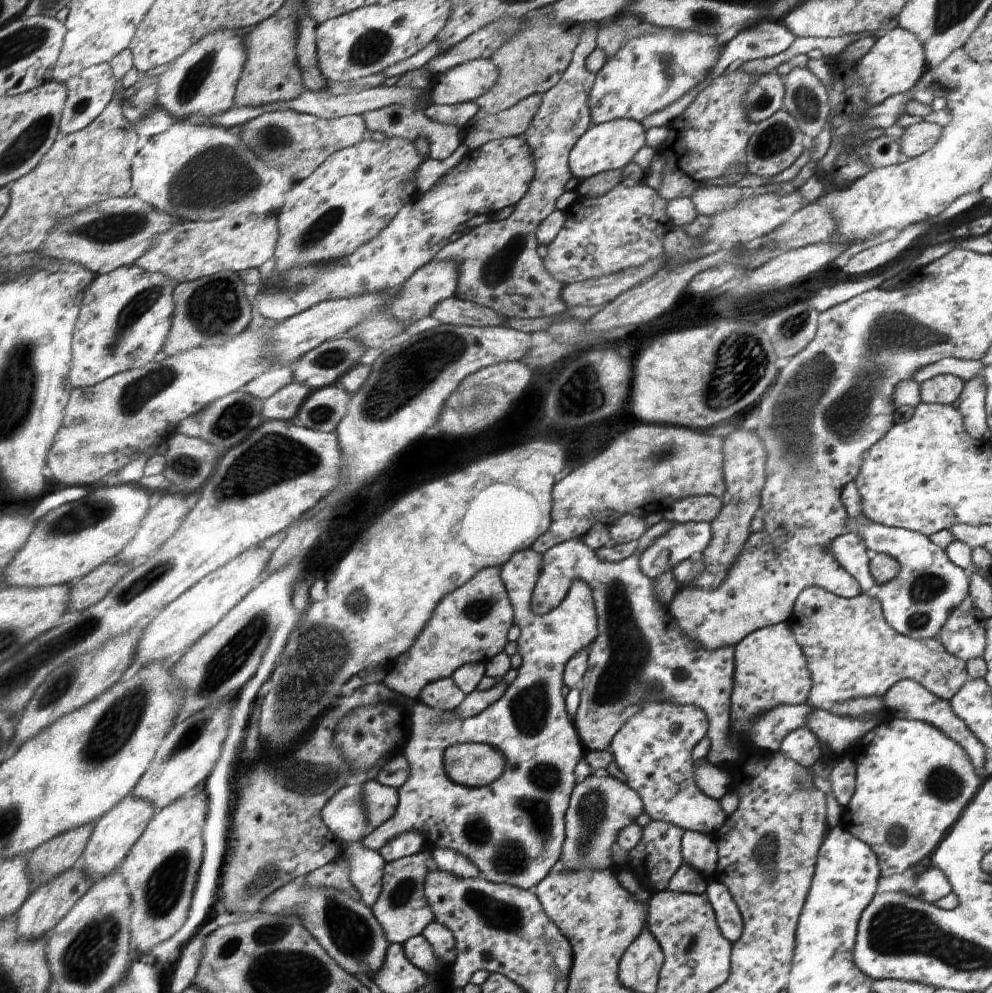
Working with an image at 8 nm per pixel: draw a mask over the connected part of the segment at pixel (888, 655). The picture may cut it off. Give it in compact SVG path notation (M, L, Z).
M806 586L796 600L786 624L793 628L812 676L812 688L807 699L811 708L825 710L830 704L838 704L852 698L883 696L896 682L904 679L914 680L938 698L950 701L969 680L967 664L960 658L950 656L936 638L915 640L893 630L884 619L880 602L866 592L861 592L856 598L844 598L818 586Z

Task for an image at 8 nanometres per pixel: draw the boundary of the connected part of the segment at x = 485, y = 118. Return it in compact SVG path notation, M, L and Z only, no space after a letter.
M543 94L530 95L497 114L488 114L486 110L480 109L471 120L464 124L463 144L469 150L479 150L491 141L509 136L523 137L532 124L542 100Z

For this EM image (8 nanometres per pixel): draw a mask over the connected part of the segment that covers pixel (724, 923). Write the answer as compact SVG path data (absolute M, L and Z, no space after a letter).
M709 880L706 896L716 912L721 934L734 944L742 935L743 921L730 892L717 880Z

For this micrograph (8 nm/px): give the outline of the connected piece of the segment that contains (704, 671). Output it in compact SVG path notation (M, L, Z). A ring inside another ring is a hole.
M662 520L652 525L645 534L638 539L637 553L621 562L606 562L600 555L584 542L584 539L572 538L554 546L547 553L541 555L541 573L537 579L536 589L533 591L533 610L537 614L548 614L563 602L568 589L577 580L582 580L592 588L593 598L596 600L597 615L599 616L600 633L589 650L589 671L584 674L580 683L581 702L574 718L574 727L581 735L582 742L588 750L602 751L608 748L613 738L622 730L626 722L640 714L646 708L646 702L668 702L678 706L696 706L708 716L708 738L712 743L707 754L708 763L716 767L725 768L739 759L740 749L732 744L730 732L730 704L734 688L734 646L722 646L714 650L704 650L689 638L669 612L668 606L661 602L657 594L657 583L649 578L641 568L641 556L646 548L652 546L662 534L672 530L672 522Z

